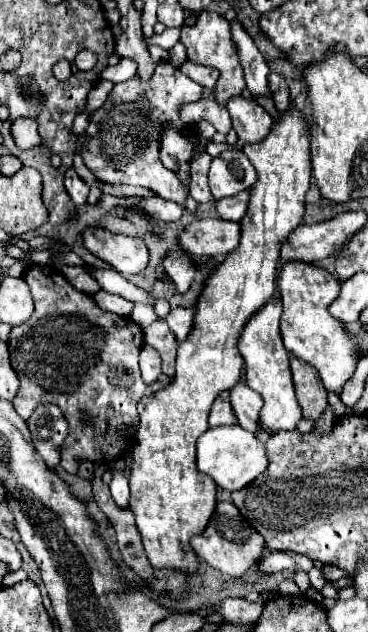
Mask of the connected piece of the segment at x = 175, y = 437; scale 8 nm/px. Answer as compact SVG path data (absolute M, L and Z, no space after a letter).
M290 107L280 121L274 123L268 137L260 143L246 145L242 149L250 163L258 173L258 181L250 187L250 203L242 225L242 239L240 245L214 269L214 273L206 279L202 295L196 303L196 317L194 317L194 333L182 343L178 343L178 359L176 359L176 375L166 389L156 391L150 397L144 397L138 403L140 413L140 427L134 437L132 447L132 473L130 473L130 509L136 517L138 531L142 533L142 543L146 549L146 557L152 567L156 569L174 569L182 573L194 575L200 567L200 559L190 547L190 537L196 537L206 529L214 509L216 509L216 485L210 475L200 473L196 467L196 441L198 437L208 431L208 413L214 399L222 393L232 389L240 381L240 371L244 365L242 355L238 353L238 337L248 323L248 319L264 307L274 291L276 291L276 267L280 259L280 245L286 241L288 233L292 233L304 215L304 197L310 187L310 137L308 137L308 121L306 115Z

